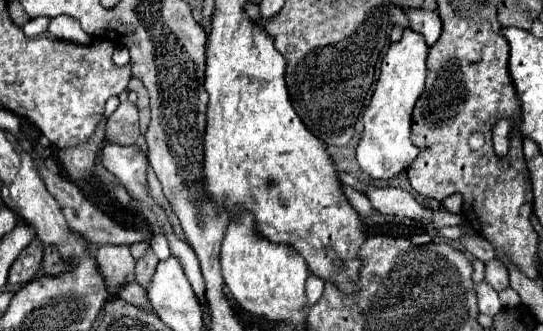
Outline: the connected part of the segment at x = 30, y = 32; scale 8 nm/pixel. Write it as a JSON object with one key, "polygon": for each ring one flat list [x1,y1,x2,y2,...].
{"polygon":[[37,18,37,20,29,20,27,26,23,26,23,32,27,36,39,36,43,32,47,32,47,26,49,26,51,18]]}

